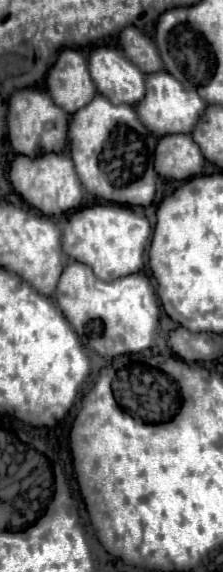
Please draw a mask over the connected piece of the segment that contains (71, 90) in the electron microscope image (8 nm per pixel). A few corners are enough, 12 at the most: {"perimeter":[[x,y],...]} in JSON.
{"perimeter":[[61,50],[47,90],[73,114],[97,94],[85,56]]}

